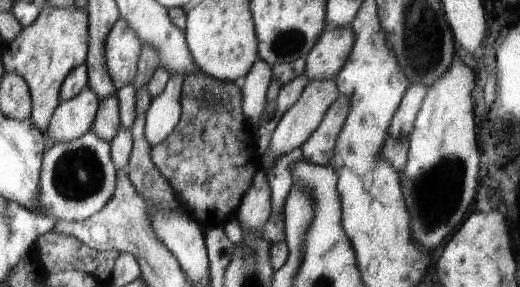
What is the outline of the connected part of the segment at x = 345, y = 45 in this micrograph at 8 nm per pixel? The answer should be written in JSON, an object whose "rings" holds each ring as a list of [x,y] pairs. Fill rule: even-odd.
{"rings":[[[350,26],[323,30],[316,46],[305,59],[304,74],[309,80],[328,80],[344,68],[354,48],[354,32]]]}

